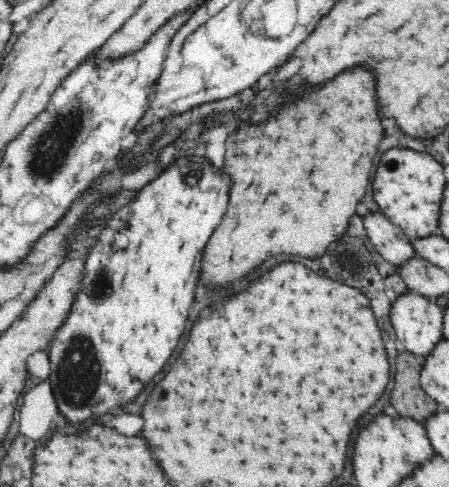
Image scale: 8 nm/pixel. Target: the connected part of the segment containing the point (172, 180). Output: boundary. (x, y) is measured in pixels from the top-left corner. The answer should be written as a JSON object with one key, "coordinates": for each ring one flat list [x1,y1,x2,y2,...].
{"coordinates":[[187,155,167,165,162,173,138,190,135,198,106,217,107,226,87,254,79,294,49,348,51,384,58,407,66,419,75,424,135,400,143,384,163,370,165,360,169,360,177,348,175,344,185,330,193,304,203,248,227,210,231,190,227,174,215,172,211,162,199,160]]}

